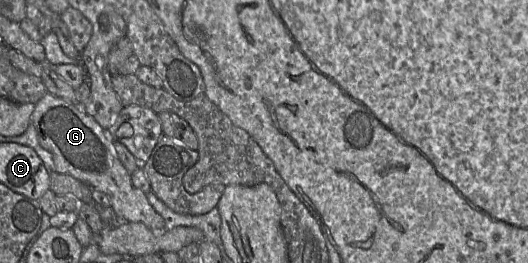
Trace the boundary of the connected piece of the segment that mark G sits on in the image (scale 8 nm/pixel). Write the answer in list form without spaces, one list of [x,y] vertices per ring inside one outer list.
[[[46,93],[35,104],[31,123],[38,133],[40,145],[52,155],[54,171],[70,175],[94,190],[107,194],[110,206],[123,221],[143,223],[153,231],[165,228],[163,218],[149,203],[146,194],[133,185],[131,173],[118,158],[113,138],[85,112],[82,105]]]

